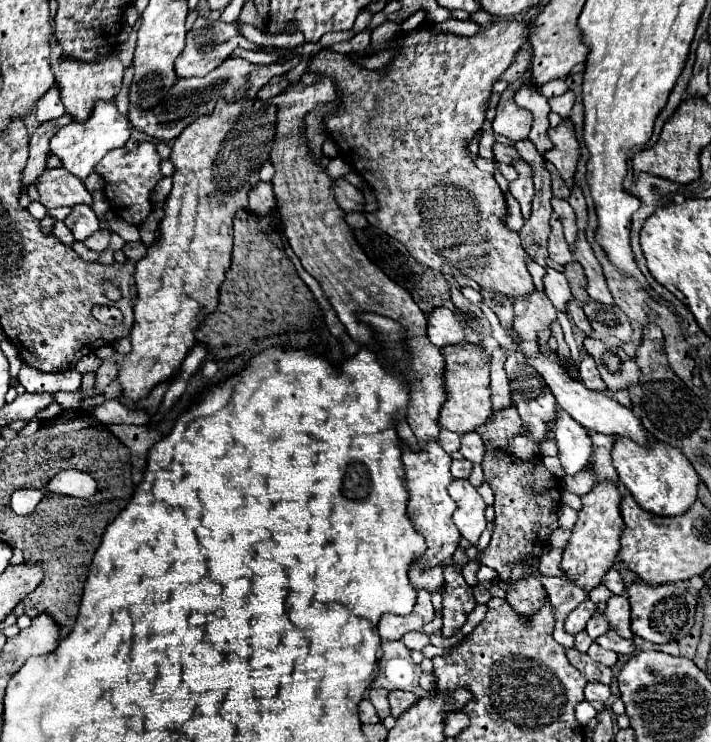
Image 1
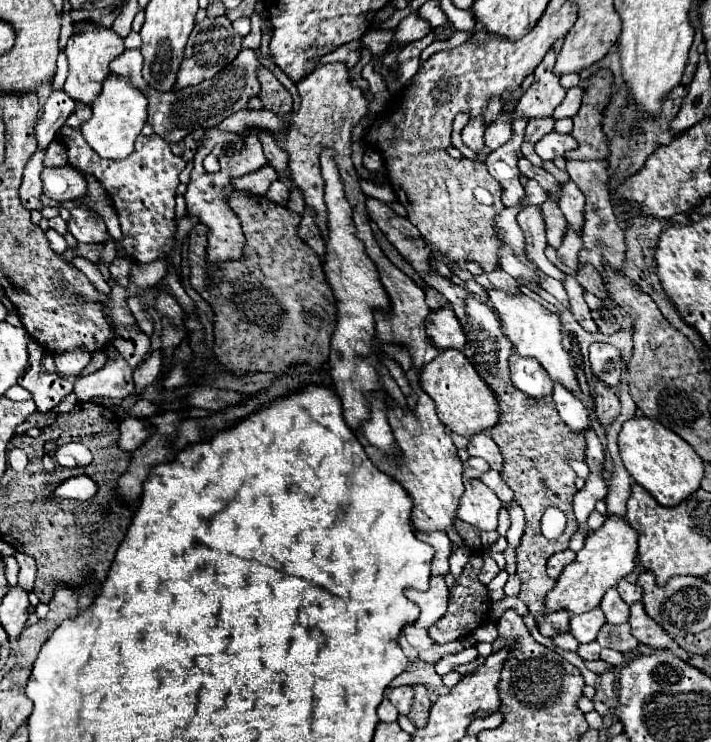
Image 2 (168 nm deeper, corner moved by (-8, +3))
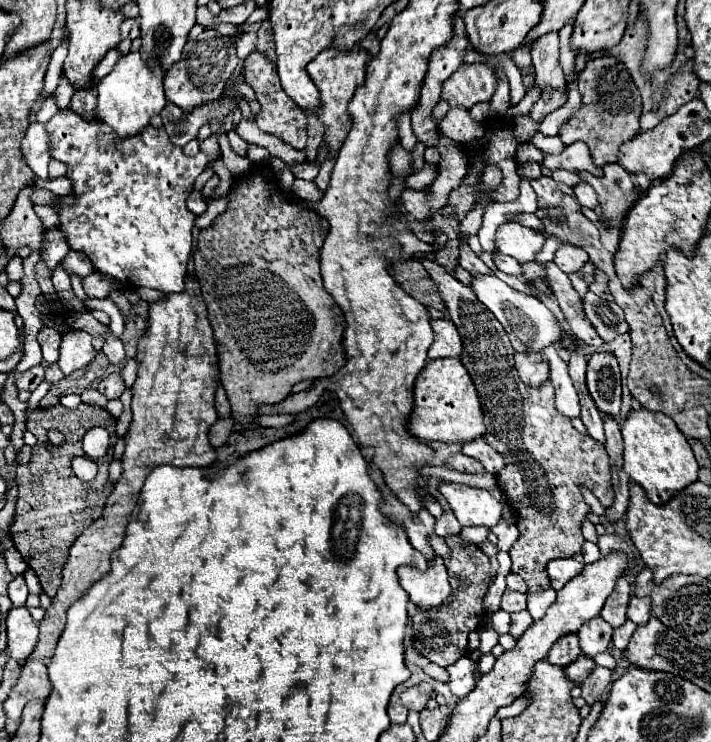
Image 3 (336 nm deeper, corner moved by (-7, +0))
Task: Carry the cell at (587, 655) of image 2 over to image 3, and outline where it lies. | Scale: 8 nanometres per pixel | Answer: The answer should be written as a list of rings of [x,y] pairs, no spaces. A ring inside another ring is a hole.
[[[581,655],[579,657],[579,661],[575,663],[571,663],[569,665],[569,669],[565,669],[565,677],[569,679],[569,681],[573,681],[575,685],[581,685],[581,681],[585,681],[585,677],[593,671],[593,661],[589,659],[589,657],[585,657],[585,655]]]

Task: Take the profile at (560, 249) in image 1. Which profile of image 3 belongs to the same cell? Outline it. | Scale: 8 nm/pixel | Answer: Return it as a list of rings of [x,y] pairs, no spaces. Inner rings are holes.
[[[569,243],[561,245],[555,253],[555,259],[553,259],[553,263],[569,275],[577,273],[587,261],[589,261],[589,255],[583,249],[579,249],[575,245],[569,245]]]

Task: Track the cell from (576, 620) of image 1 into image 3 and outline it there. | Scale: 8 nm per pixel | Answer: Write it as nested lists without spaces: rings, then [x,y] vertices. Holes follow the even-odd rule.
[[[601,617],[587,621],[577,633],[577,637],[581,641],[583,655],[593,657],[597,653],[607,651],[609,643],[611,643],[611,635],[613,635],[613,627],[607,621],[603,621]]]

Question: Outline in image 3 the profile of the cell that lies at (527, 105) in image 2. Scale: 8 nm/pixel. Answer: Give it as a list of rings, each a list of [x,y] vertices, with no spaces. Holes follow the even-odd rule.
[[[557,31],[547,33],[533,41],[531,45],[531,59],[537,71],[535,87],[543,89],[545,85],[551,85],[553,89],[563,91],[565,89],[565,75],[559,65],[559,35]]]

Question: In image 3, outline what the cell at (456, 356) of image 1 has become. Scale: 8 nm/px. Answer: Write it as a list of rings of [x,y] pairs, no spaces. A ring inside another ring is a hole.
[[[459,359],[427,361],[415,381],[415,407],[407,421],[407,429],[419,441],[467,443],[483,437],[485,423],[475,385]]]

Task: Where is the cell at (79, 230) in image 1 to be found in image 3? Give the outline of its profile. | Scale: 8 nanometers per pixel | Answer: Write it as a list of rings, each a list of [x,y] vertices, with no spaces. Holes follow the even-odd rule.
[[[65,109],[65,111],[59,111],[55,117],[51,117],[45,125],[45,129],[49,131],[49,151],[51,151],[51,157],[57,159],[57,161],[63,161],[67,165],[67,179],[71,179],[73,183],[73,195],[75,195],[75,203],[73,205],[55,205],[53,209],[59,213],[59,229],[61,233],[65,235],[69,247],[73,251],[79,251],[79,253],[85,253],[95,271],[103,273],[103,275],[109,275],[117,285],[121,287],[139,288],[147,287],[151,289],[157,289],[157,291],[163,291],[163,293],[169,293],[169,291],[183,291],[185,289],[185,273],[187,273],[187,261],[189,261],[189,253],[191,253],[191,247],[193,247],[193,227],[195,227],[195,215],[187,209],[185,201],[189,197],[189,193],[193,191],[193,183],[195,179],[205,171],[205,167],[211,163],[209,157],[205,153],[199,153],[195,157],[187,157],[183,155],[181,147],[173,145],[169,141],[169,135],[165,133],[165,129],[155,129],[151,125],[147,125],[139,135],[133,135],[133,137],[123,137],[119,139],[117,133],[113,133],[109,129],[109,125],[101,125],[101,121],[97,119],[83,119],[81,115],[73,113],[71,109]]]

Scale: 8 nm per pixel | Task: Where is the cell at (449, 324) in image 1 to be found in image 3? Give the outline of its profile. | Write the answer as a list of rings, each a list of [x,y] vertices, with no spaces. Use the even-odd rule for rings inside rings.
[[[433,319],[431,327],[435,333],[435,341],[429,347],[429,359],[459,357],[463,351],[463,345],[461,345],[457,327],[449,319]]]

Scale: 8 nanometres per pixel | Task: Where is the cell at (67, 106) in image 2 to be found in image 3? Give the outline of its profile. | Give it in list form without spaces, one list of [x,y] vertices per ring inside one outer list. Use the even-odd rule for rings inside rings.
[[[31,123],[27,127],[25,139],[21,141],[21,153],[23,153],[23,161],[31,167],[31,171],[41,177],[47,179],[47,165],[51,161],[49,155],[49,133],[45,131],[43,123]]]

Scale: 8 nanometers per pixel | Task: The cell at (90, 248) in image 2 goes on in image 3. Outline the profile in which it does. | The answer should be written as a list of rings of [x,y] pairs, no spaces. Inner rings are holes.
[[[75,251],[67,253],[67,257],[63,259],[61,267],[69,275],[79,275],[79,277],[87,277],[89,273],[93,273],[93,265],[91,265],[89,257],[85,257],[85,253],[75,253]]]

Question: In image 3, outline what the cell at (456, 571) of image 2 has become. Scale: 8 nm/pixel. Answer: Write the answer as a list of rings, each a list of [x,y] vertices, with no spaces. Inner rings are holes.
[[[465,527],[461,531],[461,537],[465,537],[467,543],[481,545],[487,539],[487,533],[489,533],[489,527]]]

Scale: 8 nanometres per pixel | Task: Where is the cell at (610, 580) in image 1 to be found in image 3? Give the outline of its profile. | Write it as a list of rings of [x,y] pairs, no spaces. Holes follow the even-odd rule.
[[[631,597],[629,607],[627,607],[627,617],[635,623],[635,625],[645,625],[651,617],[651,601],[649,597]]]

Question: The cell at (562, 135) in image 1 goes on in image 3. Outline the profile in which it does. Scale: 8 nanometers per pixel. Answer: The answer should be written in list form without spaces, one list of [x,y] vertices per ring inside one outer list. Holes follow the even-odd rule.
[[[611,55],[589,59],[579,75],[577,87],[581,93],[581,107],[561,125],[559,137],[565,145],[583,141],[597,167],[615,163],[619,157],[619,145],[639,133],[639,115],[643,109],[641,93],[625,65]]]

